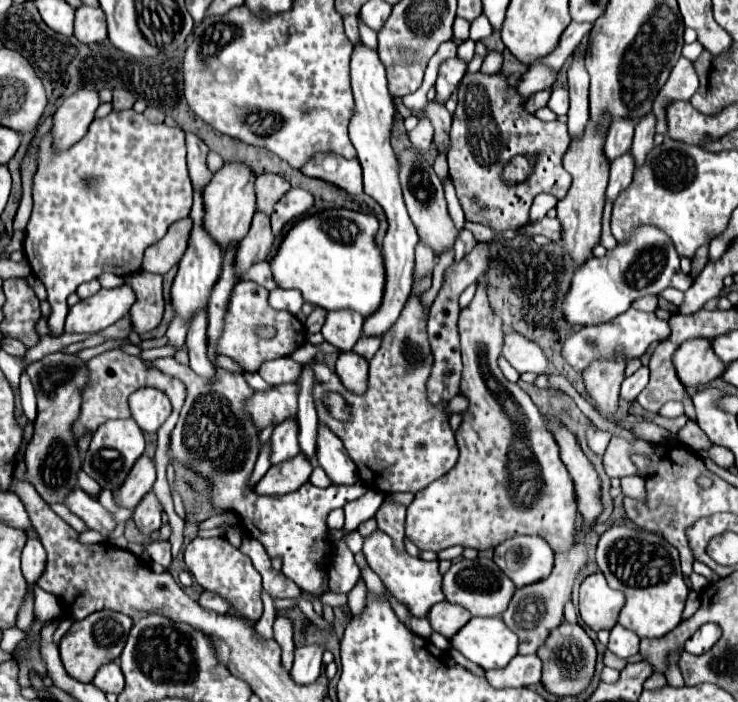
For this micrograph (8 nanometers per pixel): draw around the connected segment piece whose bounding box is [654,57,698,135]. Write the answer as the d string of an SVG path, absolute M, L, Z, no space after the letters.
M680 57L678 63L674 65L668 81L664 83L664 89L660 91L660 95L654 101L654 113L656 113L656 133L666 135L668 131L668 121L666 121L666 107L672 101L686 101L690 99L692 91L698 89L698 79L696 79L696 71L692 69L692 61Z

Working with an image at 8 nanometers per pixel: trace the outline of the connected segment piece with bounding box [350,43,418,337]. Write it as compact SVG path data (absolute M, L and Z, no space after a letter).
M364 43L354 45L354 53L350 61L350 79L354 99L356 99L356 113L350 121L350 139L358 151L358 161L364 169L364 193L370 195L386 213L388 231L382 243L382 259L386 271L386 285L380 309L364 319L362 335L382 335L386 333L398 319L410 291L412 291L412 273L414 273L414 247L418 243L416 227L412 225L406 205L400 191L398 181L398 159L390 147L390 127L394 117L394 103L386 83L384 65L376 53L376 49L366 47Z

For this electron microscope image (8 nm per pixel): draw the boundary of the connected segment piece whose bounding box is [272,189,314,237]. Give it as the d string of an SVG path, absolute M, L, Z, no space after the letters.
M290 189L276 205L272 213L272 233L274 237L282 235L282 229L286 223L292 223L300 215L308 213L308 209L314 205L314 197L304 189Z

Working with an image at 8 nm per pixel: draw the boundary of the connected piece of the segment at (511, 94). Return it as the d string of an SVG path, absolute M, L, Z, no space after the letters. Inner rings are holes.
M482 71L466 73L458 85L458 107L452 117L452 149L448 151L450 179L466 219L488 225L494 231L516 229L526 223L528 209L538 193L552 193L562 199L570 185L570 177L562 167L562 153L566 153L568 145L566 123L544 123L528 113L524 99L516 87L508 85L500 71L492 75ZM516 155L534 155L536 165L530 173L532 177L508 185L502 179L502 171Z

